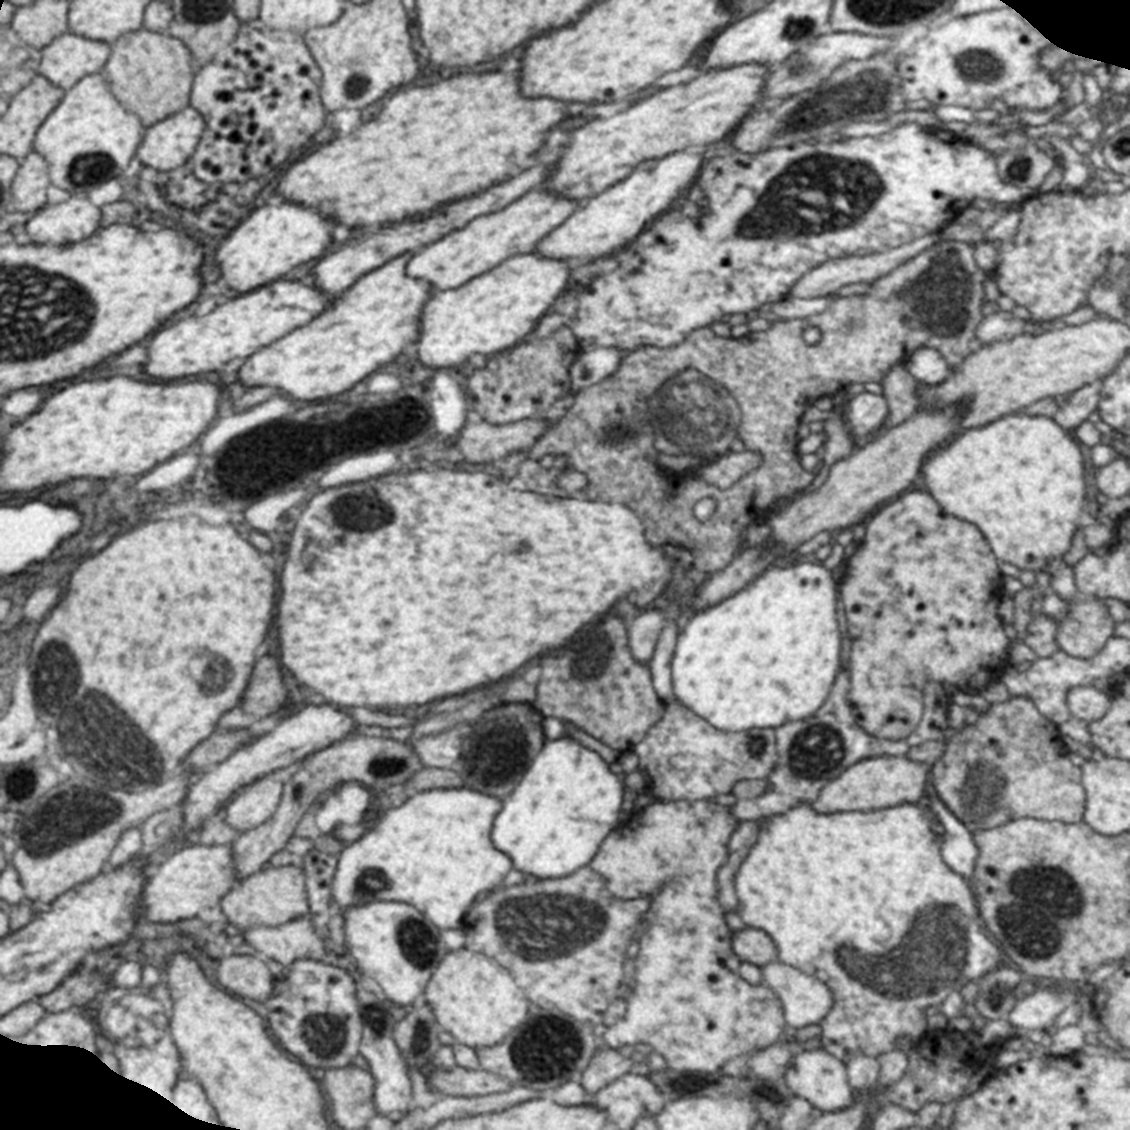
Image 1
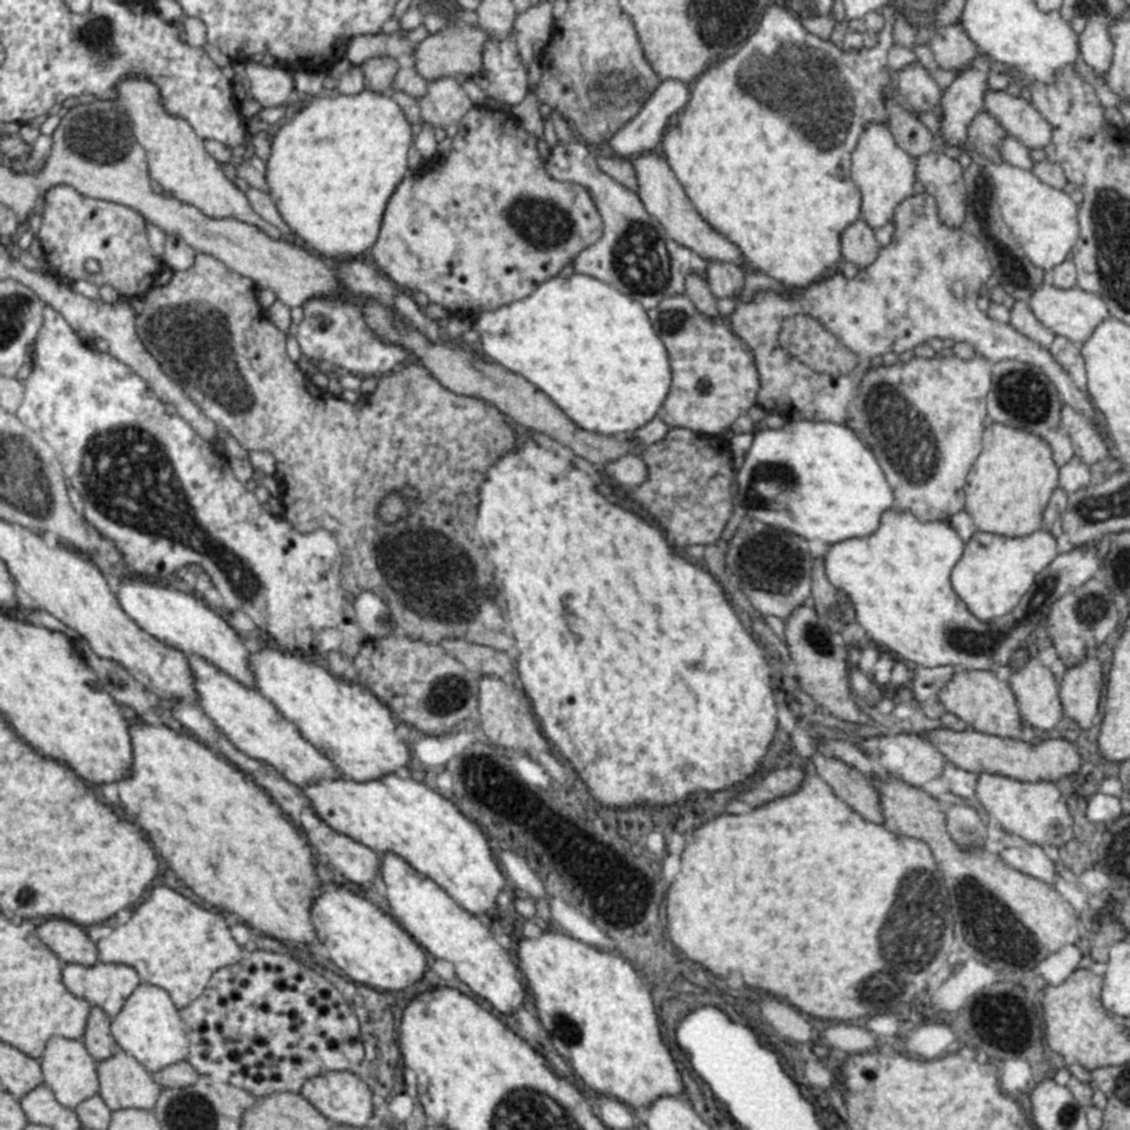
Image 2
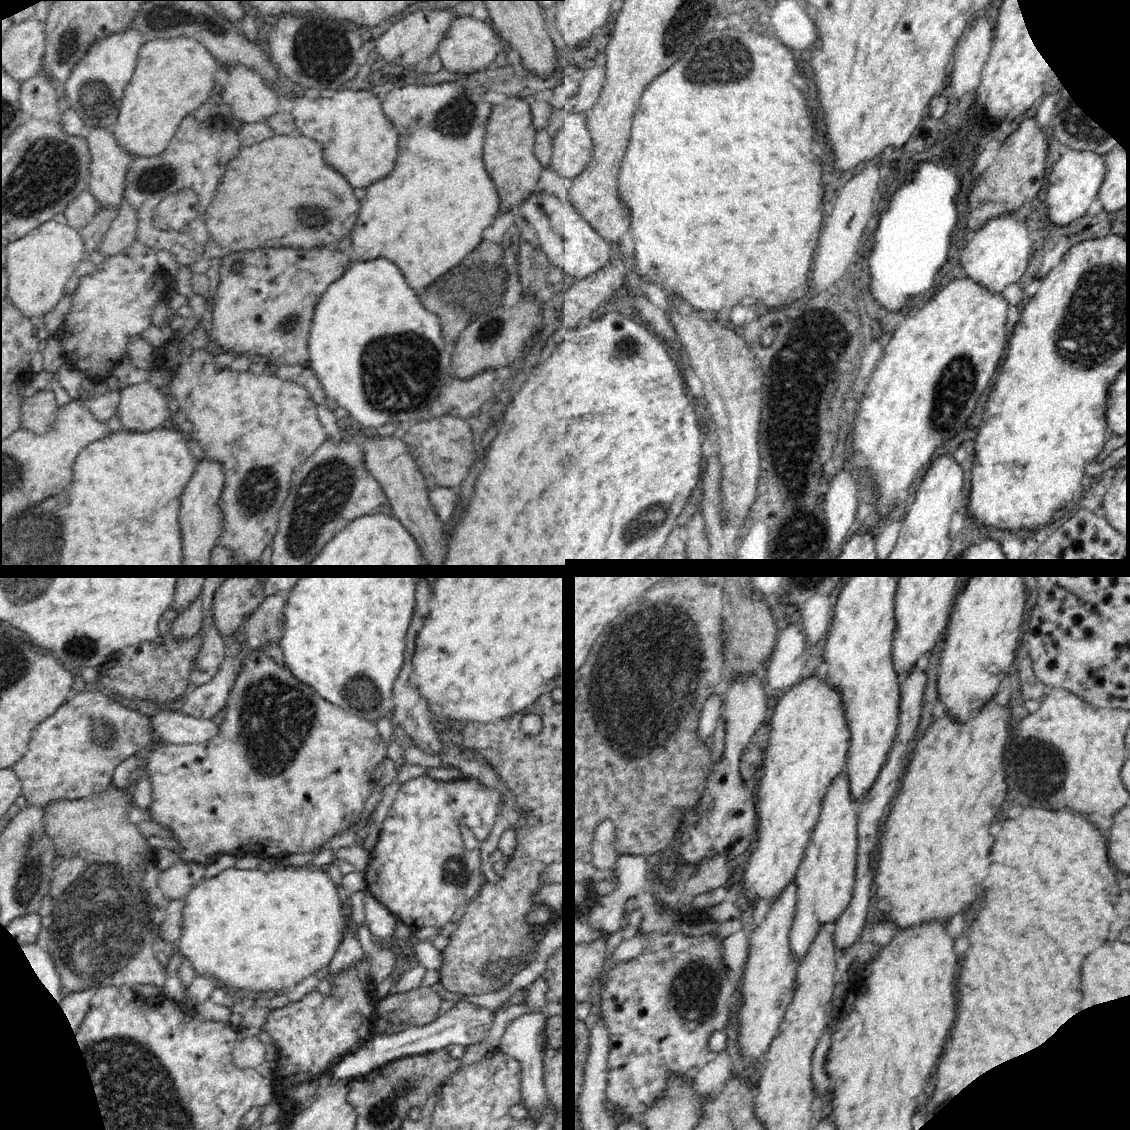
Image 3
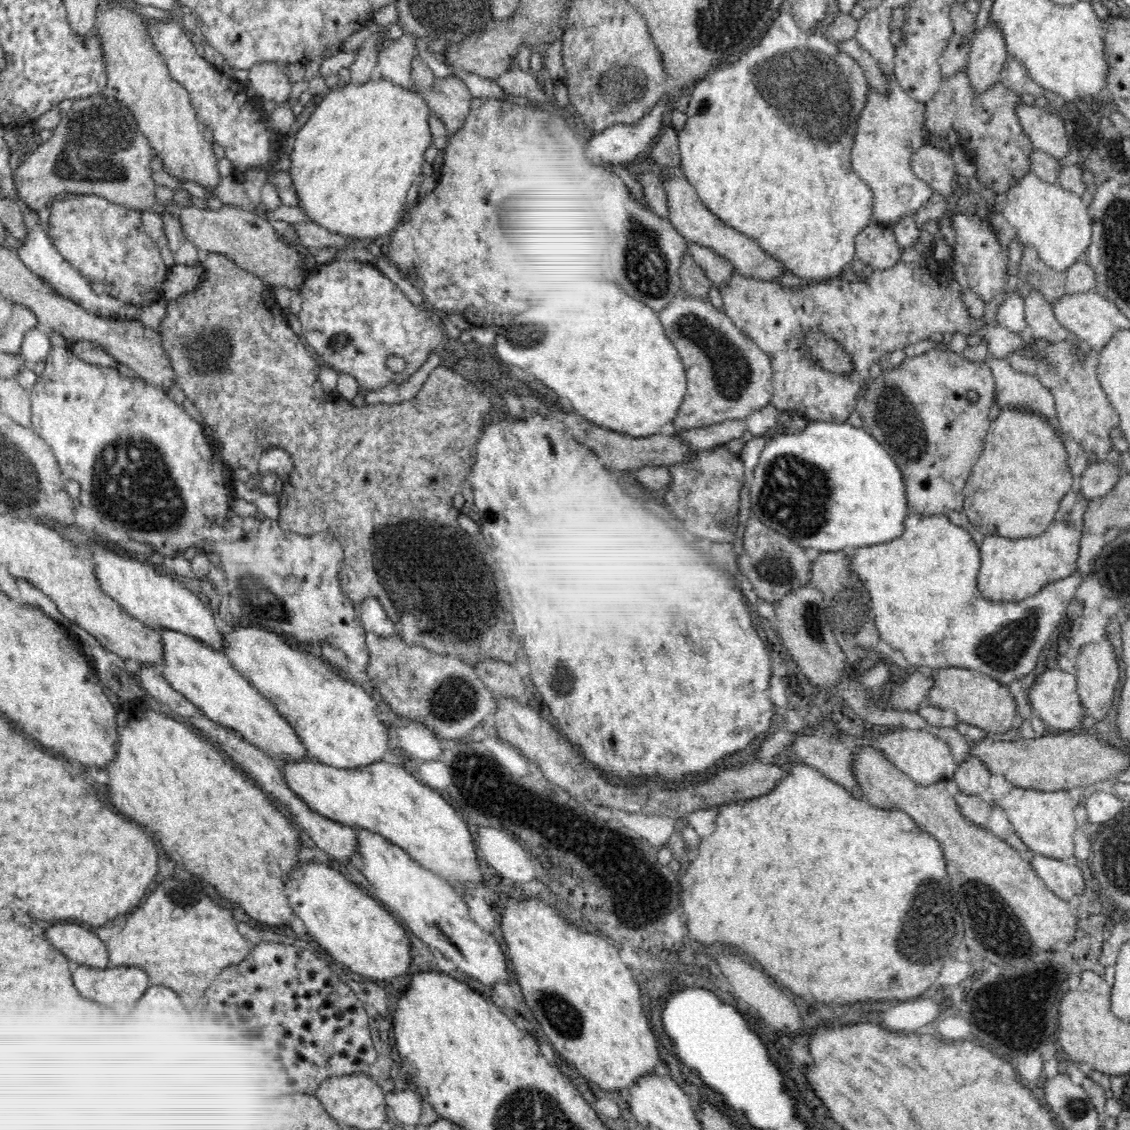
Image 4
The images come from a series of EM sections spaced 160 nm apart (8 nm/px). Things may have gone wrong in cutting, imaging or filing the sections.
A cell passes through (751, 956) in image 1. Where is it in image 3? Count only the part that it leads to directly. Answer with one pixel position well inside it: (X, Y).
(143, 406)

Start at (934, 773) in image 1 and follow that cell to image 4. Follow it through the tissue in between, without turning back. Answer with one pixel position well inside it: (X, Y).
(615, 74)

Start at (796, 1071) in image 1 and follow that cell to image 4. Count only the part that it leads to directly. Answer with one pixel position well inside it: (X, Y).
(988, 56)

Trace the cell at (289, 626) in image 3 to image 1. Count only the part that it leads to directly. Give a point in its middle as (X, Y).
(770, 655)

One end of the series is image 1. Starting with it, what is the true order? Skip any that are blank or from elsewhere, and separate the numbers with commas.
1, 2, 4, 3

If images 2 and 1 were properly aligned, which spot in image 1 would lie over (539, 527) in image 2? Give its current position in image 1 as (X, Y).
(610, 556)

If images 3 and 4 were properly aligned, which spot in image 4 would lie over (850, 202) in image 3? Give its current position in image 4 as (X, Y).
(760, 981)

